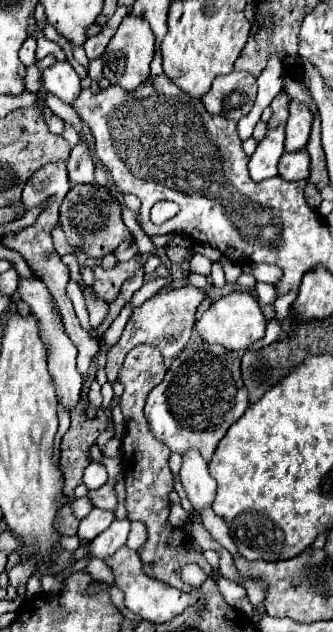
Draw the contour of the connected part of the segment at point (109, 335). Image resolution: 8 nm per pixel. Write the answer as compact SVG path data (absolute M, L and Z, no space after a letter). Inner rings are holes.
M126 303L124 307L122 307L122 311L120 311L120 315L112 321L112 325L104 331L104 335L102 335L102 339L100 342L106 349L110 349L116 341L118 341L118 337L120 337L120 333L124 331L124 325L128 323L128 319L130 319L130 315L132 315L132 305L130 303Z

